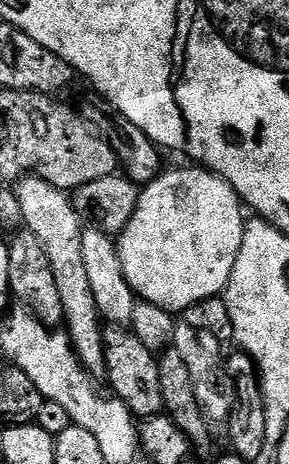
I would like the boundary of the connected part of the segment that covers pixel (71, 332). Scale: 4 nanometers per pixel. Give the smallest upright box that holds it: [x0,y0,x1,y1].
[16,176,105,377]

